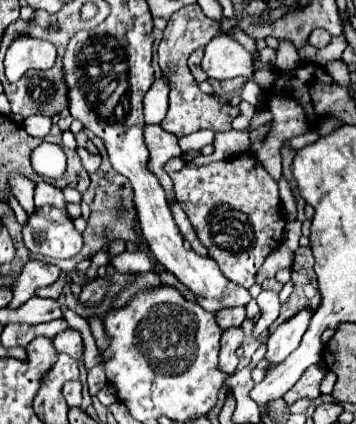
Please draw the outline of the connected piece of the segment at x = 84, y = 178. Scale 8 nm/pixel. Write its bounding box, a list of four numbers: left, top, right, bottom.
[52,148,90,192]

